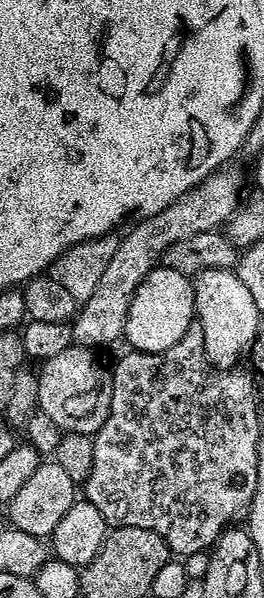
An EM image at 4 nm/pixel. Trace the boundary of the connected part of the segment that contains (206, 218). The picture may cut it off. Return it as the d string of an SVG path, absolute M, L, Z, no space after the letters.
M231 165L220 167L204 183L198 183L192 191L186 191L176 203L170 203L161 213L140 218L140 223L127 236L120 238L101 281L98 281L92 295L81 303L73 320L76 344L100 349L114 339L122 340L133 293L160 262L163 252L182 239L222 228L234 216L241 201L239 190L243 187L243 175L233 168Z

